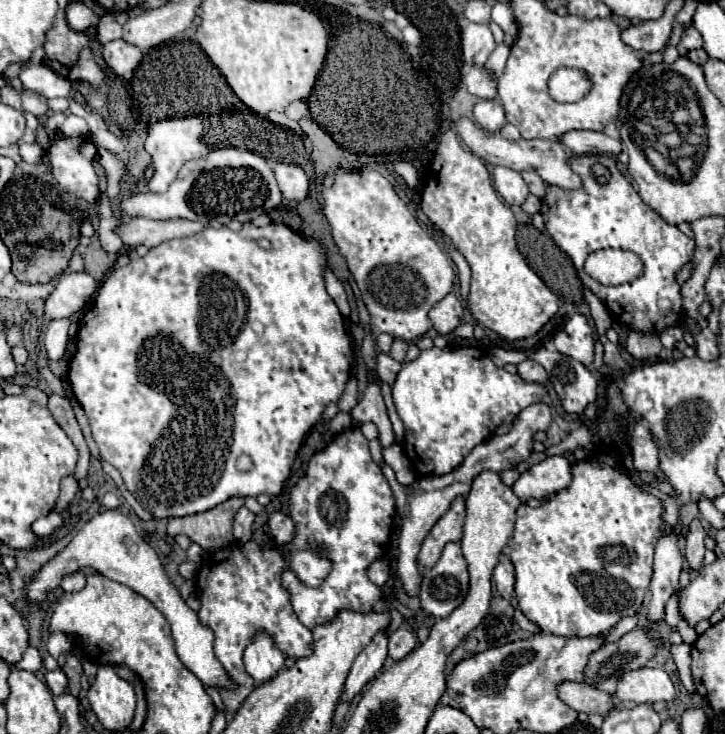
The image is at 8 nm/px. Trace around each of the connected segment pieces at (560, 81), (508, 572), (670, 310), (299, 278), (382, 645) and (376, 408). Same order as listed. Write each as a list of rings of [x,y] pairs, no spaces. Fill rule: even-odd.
[[[559,69],[549,79],[549,95],[555,101],[579,101],[587,91],[589,81],[577,69]]]
[[[507,555],[499,557],[499,563],[493,571],[493,581],[495,581],[499,595],[509,601],[513,597],[513,587],[515,587],[515,569],[513,569]]]
[[[573,155],[569,159],[569,165],[581,177],[581,189],[561,189],[557,185],[545,185],[545,197],[541,199],[539,209],[545,221],[545,231],[571,257],[583,285],[587,285],[601,299],[613,321],[619,321],[637,333],[653,335],[659,335],[667,327],[681,325],[685,311],[681,305],[681,285],[675,281],[675,277],[683,269],[683,265],[689,263],[695,241],[681,233],[677,227],[667,225],[653,209],[645,207],[635,185],[617,169],[613,157]],[[593,163],[603,163],[605,167],[609,167],[611,181],[607,185],[595,183],[591,175]],[[609,247],[637,253],[643,261],[643,275],[615,287],[601,285],[599,281],[589,277],[583,269],[585,259],[591,253]]]
[[[245,223],[241,231],[231,231],[227,227],[203,229],[193,237],[165,241],[159,247],[153,247],[145,257],[133,259],[129,265],[115,269],[111,277],[99,287],[91,309],[79,323],[77,351],[69,363],[69,383],[73,395],[89,417],[101,459],[121,473],[125,487],[139,503],[145,505],[145,509],[153,513],[153,517],[169,519],[203,513],[227,501],[229,497],[257,497],[259,493],[269,497],[279,495],[291,473],[303,439],[319,421],[325,405],[339,401],[349,379],[349,367],[353,359],[353,347],[349,335],[345,333],[343,317],[325,291],[323,265],[325,251],[317,241],[303,239],[299,233],[281,223],[271,223],[267,227],[253,227]],[[261,237],[273,243],[271,251],[263,251],[257,245],[257,239]],[[241,455],[249,455],[253,459],[251,471],[239,471],[235,467],[235,461]]]
[[[377,633],[375,639],[355,659],[343,687],[341,703],[351,701],[357,693],[361,693],[361,689],[381,671],[385,657],[387,657],[387,637],[385,633]]]
[[[375,379],[369,381],[363,399],[357,403],[357,407],[351,411],[351,419],[353,425],[361,425],[361,423],[375,423],[379,429],[379,439],[383,447],[389,447],[391,443],[395,443],[395,435],[391,431],[391,421],[385,413],[385,403],[381,397],[381,387],[379,383],[375,383]]]

